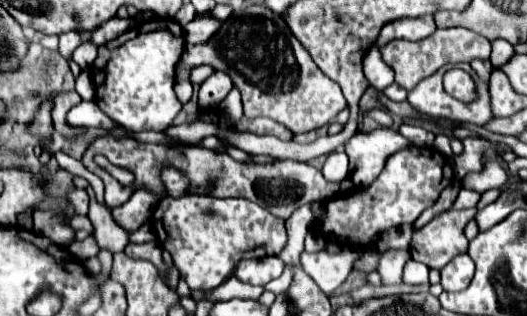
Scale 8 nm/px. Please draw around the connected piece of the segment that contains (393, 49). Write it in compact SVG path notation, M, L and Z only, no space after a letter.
M437 28L431 36L427 36L423 40L417 40L417 42L393 40L393 42L381 46L379 52L381 52L383 62L395 70L395 82L409 92L413 86L419 84L419 80L431 76L433 72L437 72L437 68L441 68L445 64L471 62L473 58L489 58L491 44L487 38L483 38L471 30L463 30L463 28L439 30Z

